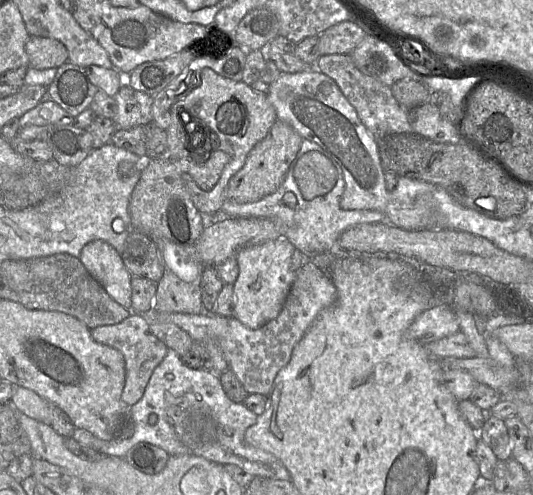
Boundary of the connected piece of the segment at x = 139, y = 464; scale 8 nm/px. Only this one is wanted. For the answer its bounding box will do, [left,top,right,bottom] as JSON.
[124,442,170,474]

